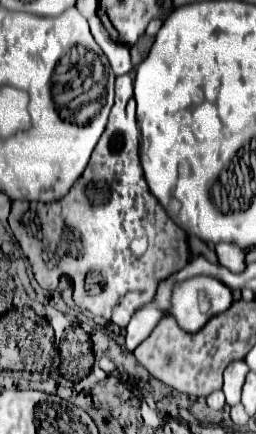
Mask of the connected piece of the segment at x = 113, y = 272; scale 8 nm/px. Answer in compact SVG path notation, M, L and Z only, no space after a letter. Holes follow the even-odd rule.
M134 99L126 103L124 115L132 113L130 117L114 119L112 123L112 113L106 125L106 131L102 133L90 163L82 177L74 183L70 193L54 203L54 213L62 217L62 225L66 229L78 233L80 237L80 247L72 249L66 243L66 261L62 261L62 275L68 275L74 285L74 303L80 309L90 311L92 315L100 315L104 319L110 319L114 305L118 303L120 297L124 297L130 291L150 291L156 293L156 287L160 281L170 277L182 267L164 267L168 263L168 257L186 257L186 233L168 217L164 207L158 203L158 199L150 193L148 183L144 179L144 171L140 165L138 157L138 145L140 145L140 129L136 125L134 117L136 105ZM112 191L120 191L118 199L112 197Z

